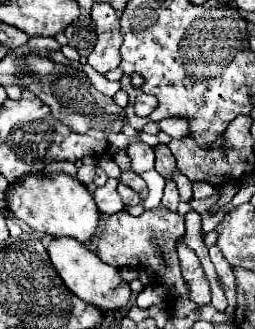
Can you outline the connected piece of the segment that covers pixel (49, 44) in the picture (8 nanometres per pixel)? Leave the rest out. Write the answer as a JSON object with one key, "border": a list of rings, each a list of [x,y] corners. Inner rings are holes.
{"border":[[[34,36],[26,44],[30,50],[60,50],[60,44],[50,36]]]}

